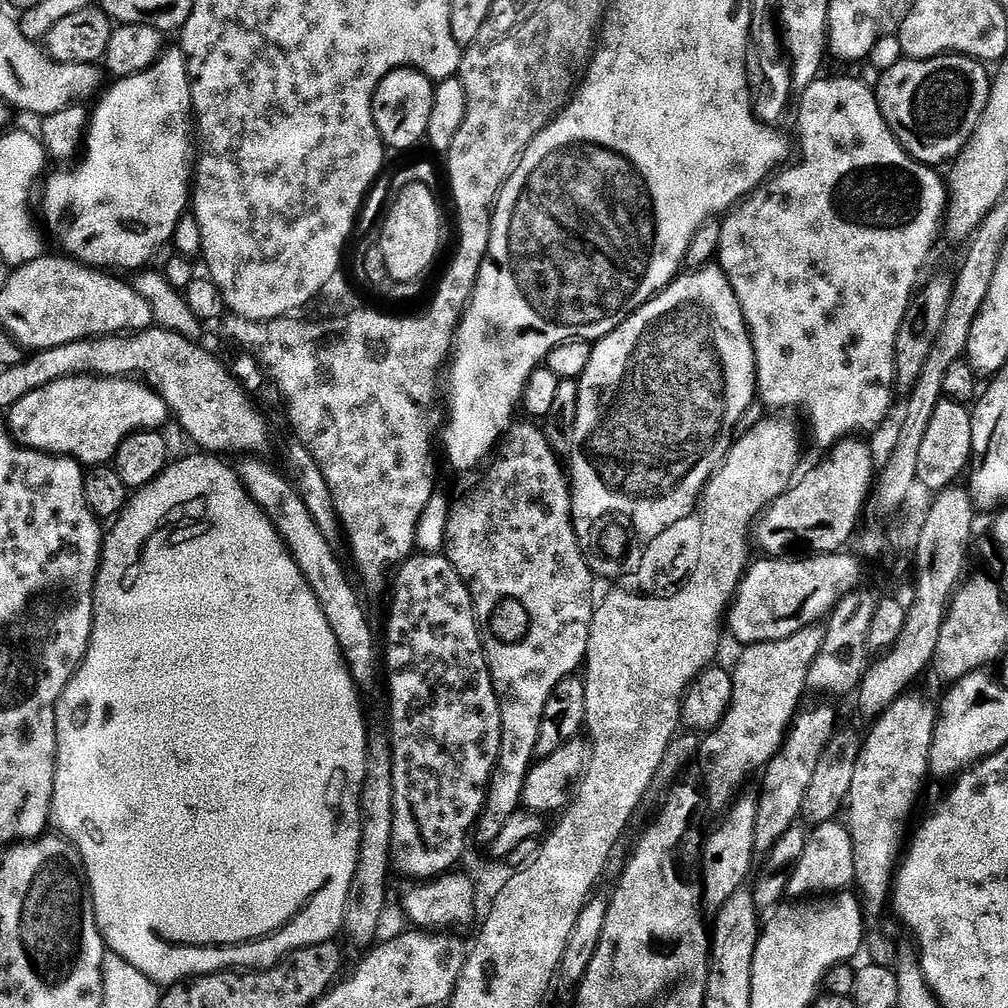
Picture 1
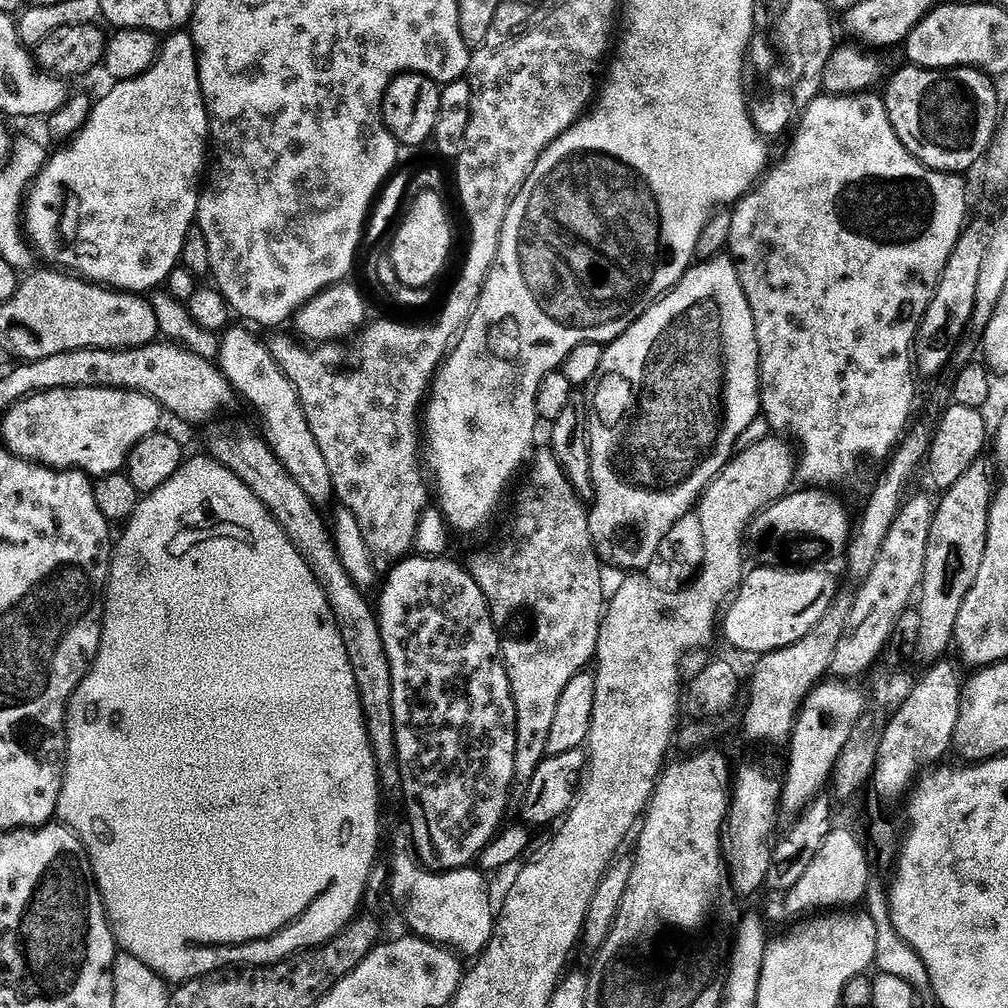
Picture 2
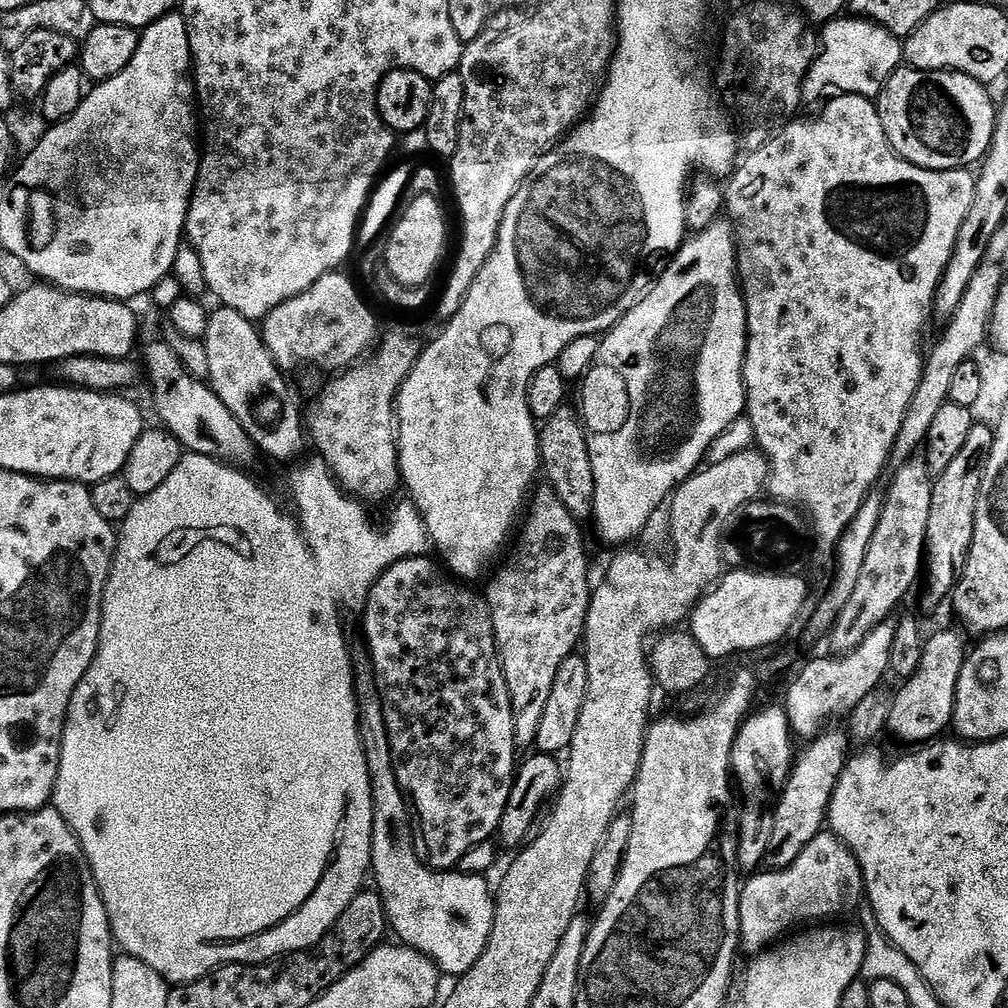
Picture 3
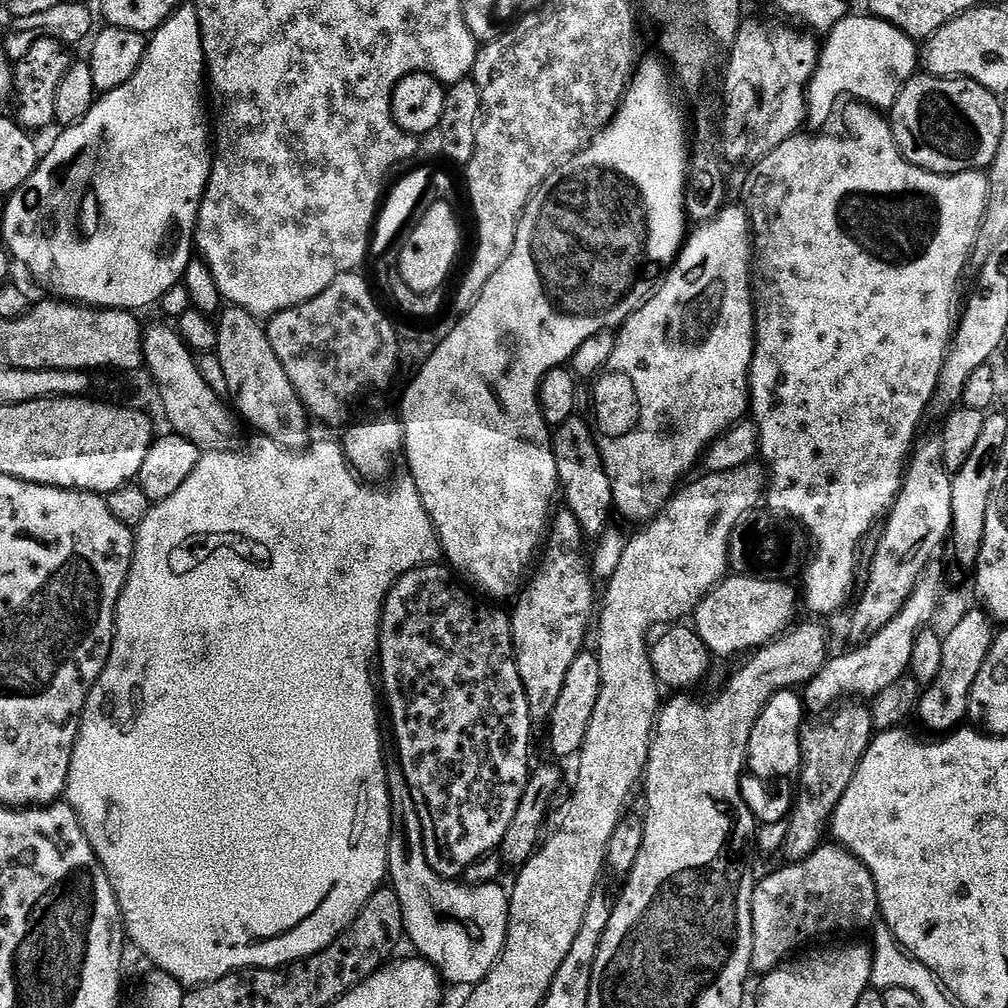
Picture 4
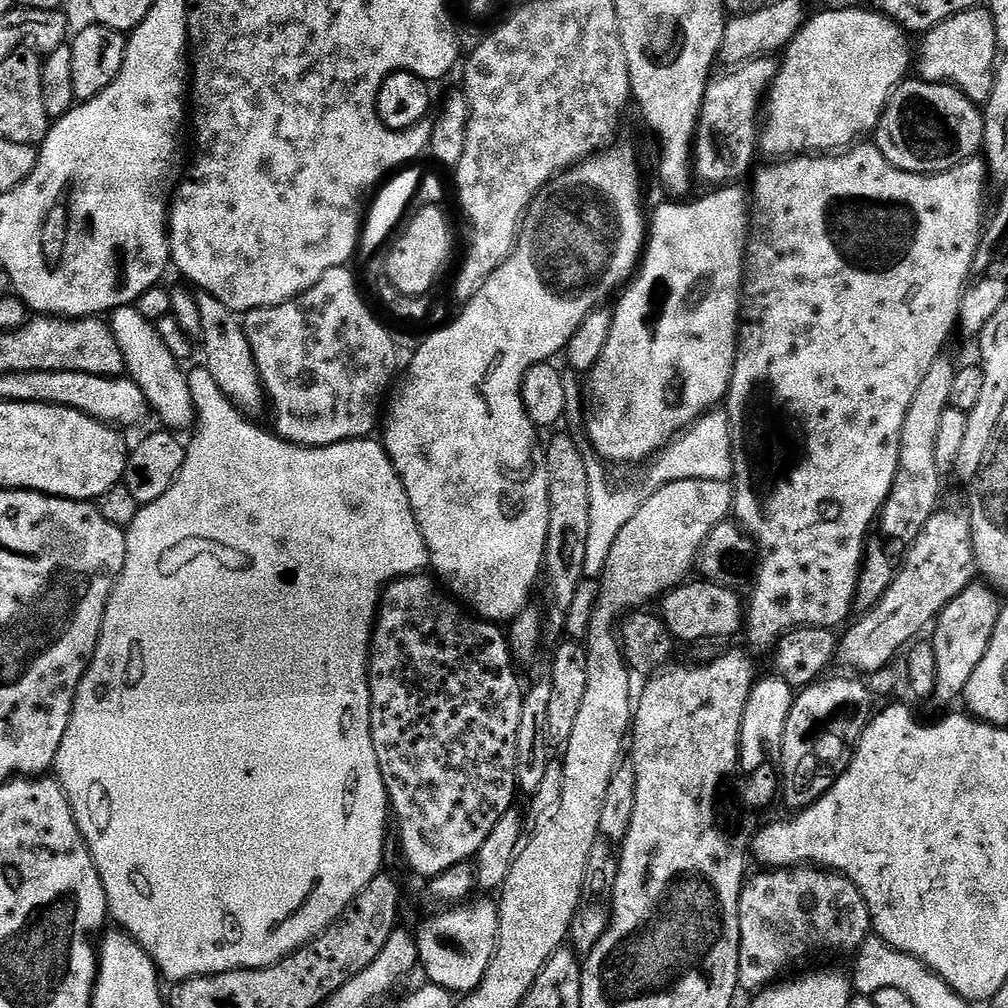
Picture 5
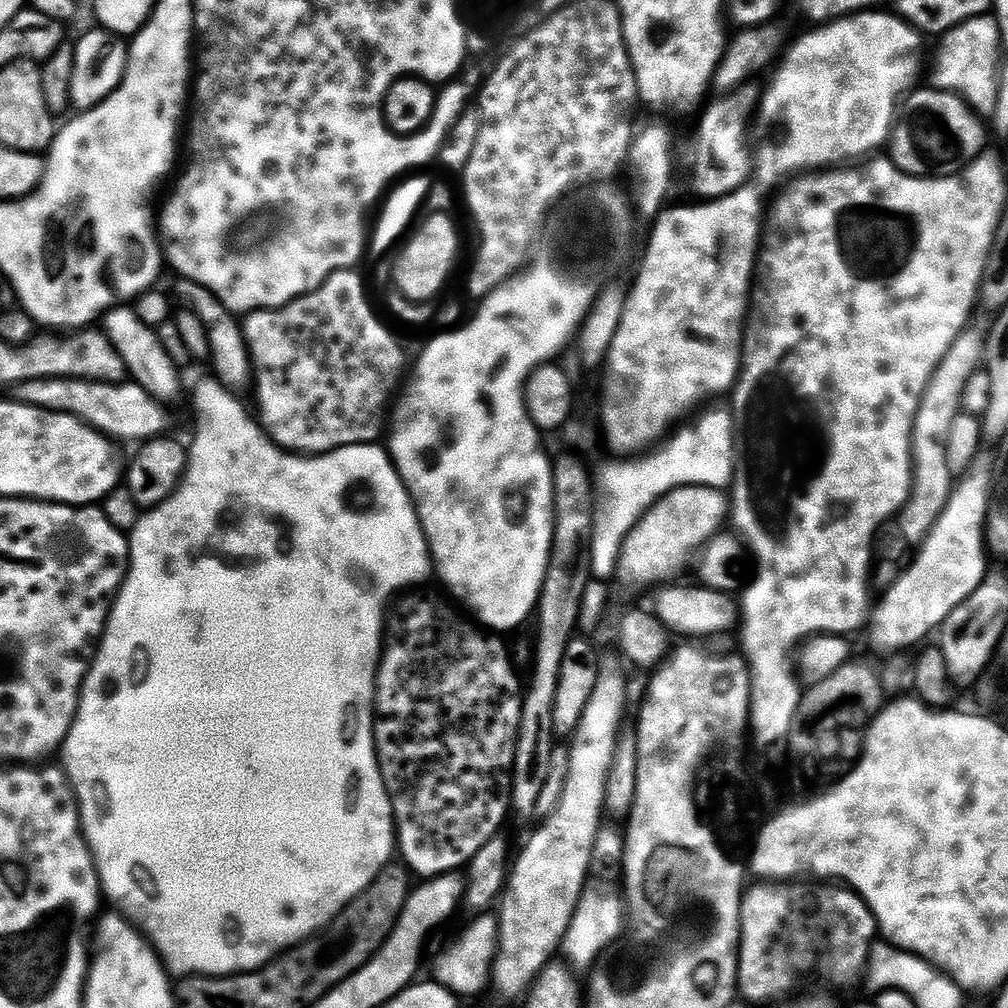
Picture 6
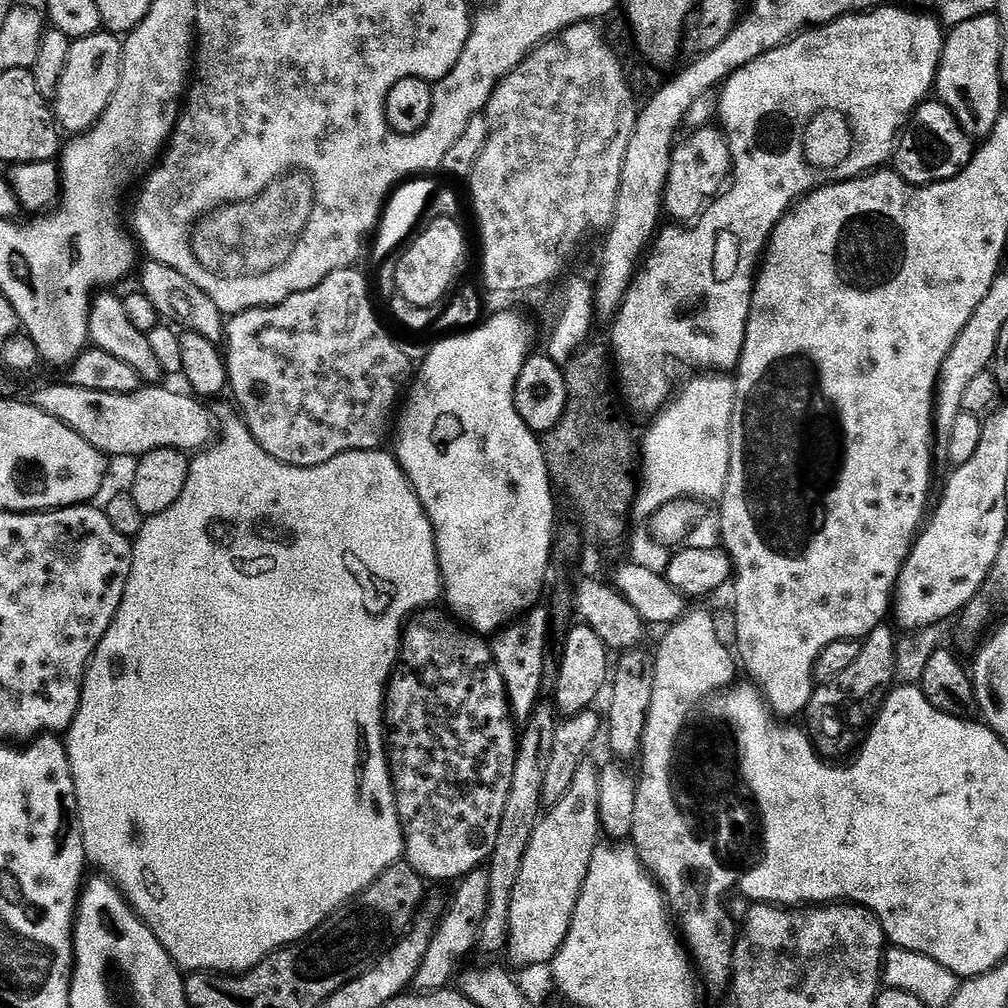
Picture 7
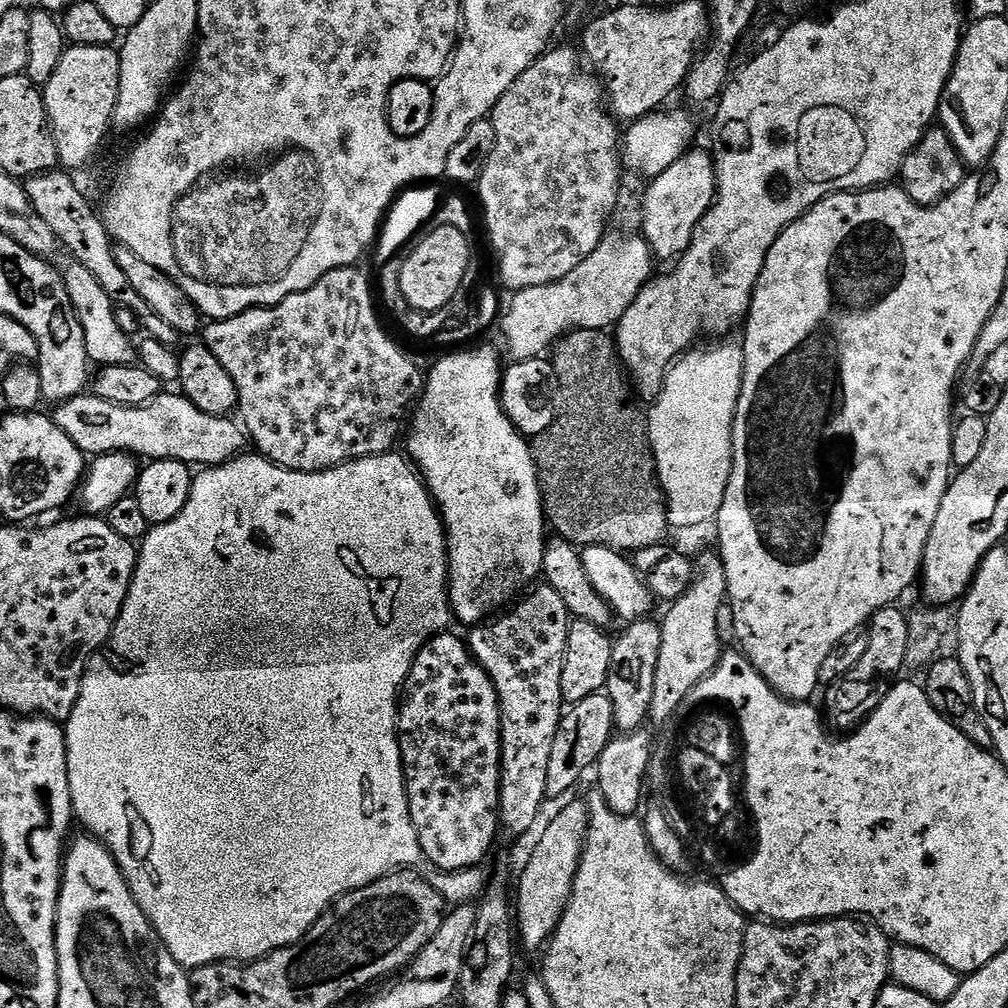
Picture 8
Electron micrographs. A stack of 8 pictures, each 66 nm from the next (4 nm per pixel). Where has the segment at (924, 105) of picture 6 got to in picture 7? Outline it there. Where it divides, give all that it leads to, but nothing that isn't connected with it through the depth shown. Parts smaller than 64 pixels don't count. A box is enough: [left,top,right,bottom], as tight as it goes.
[894,98,974,186]

